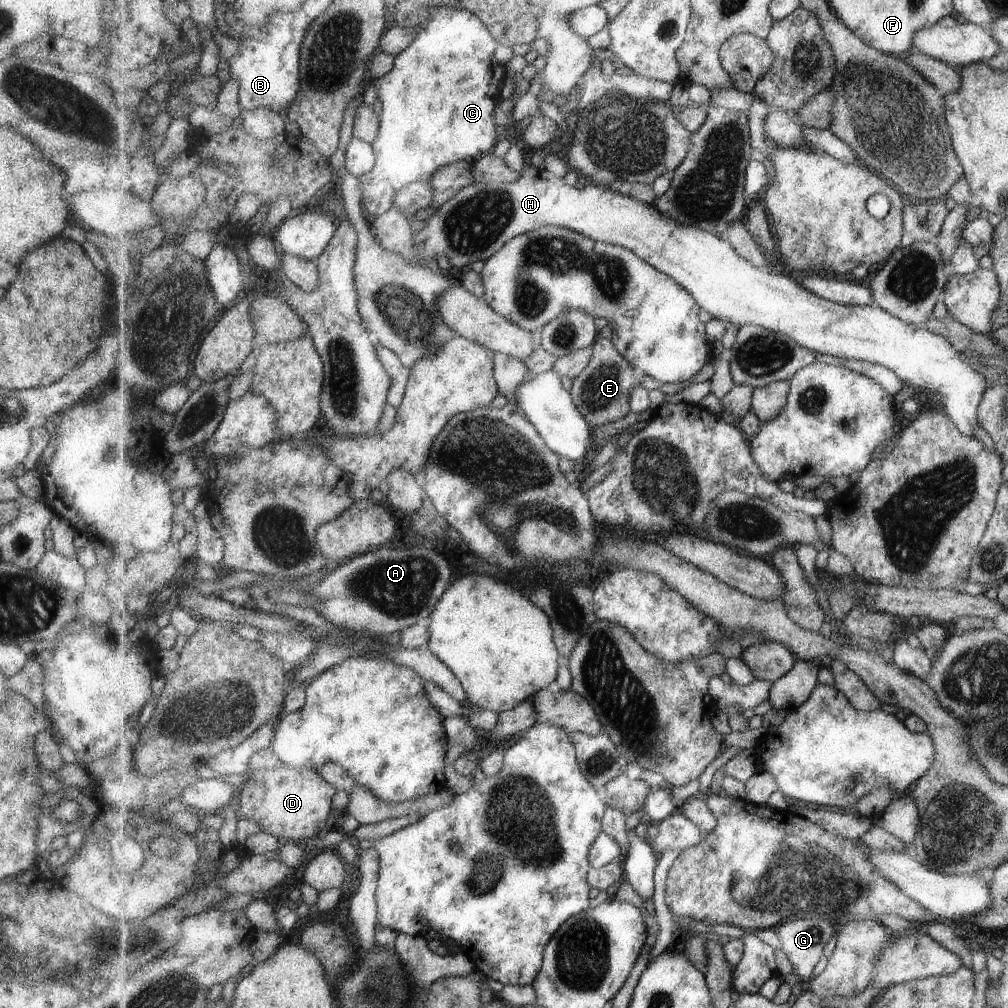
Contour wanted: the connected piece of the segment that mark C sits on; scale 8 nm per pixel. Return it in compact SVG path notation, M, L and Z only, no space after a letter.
M449 7L432 9L432 16L418 26L417 32L411 46L396 57L393 70L373 80L382 102L379 136L393 136L381 140L381 154L375 168L389 172L371 172L371 176L361 176L365 188L365 208L373 216L385 214L391 208L397 190L413 182L427 182L441 167L481 158L493 151L498 140L494 110L500 98L502 82L507 78L507 70L505 64L496 59L499 45L496 36L475 13Z

